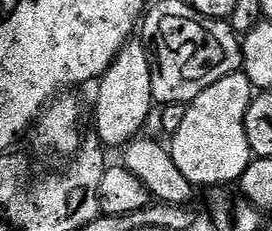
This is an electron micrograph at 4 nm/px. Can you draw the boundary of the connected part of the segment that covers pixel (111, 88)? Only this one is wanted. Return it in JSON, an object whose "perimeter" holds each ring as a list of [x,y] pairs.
{"perimeter":[[[134,38],[116,56],[116,60],[102,75],[98,86],[98,99],[94,102],[94,126],[96,137],[103,147],[125,147],[143,133],[148,112],[156,103],[152,92],[152,72],[150,71],[150,52],[141,39]]]}

